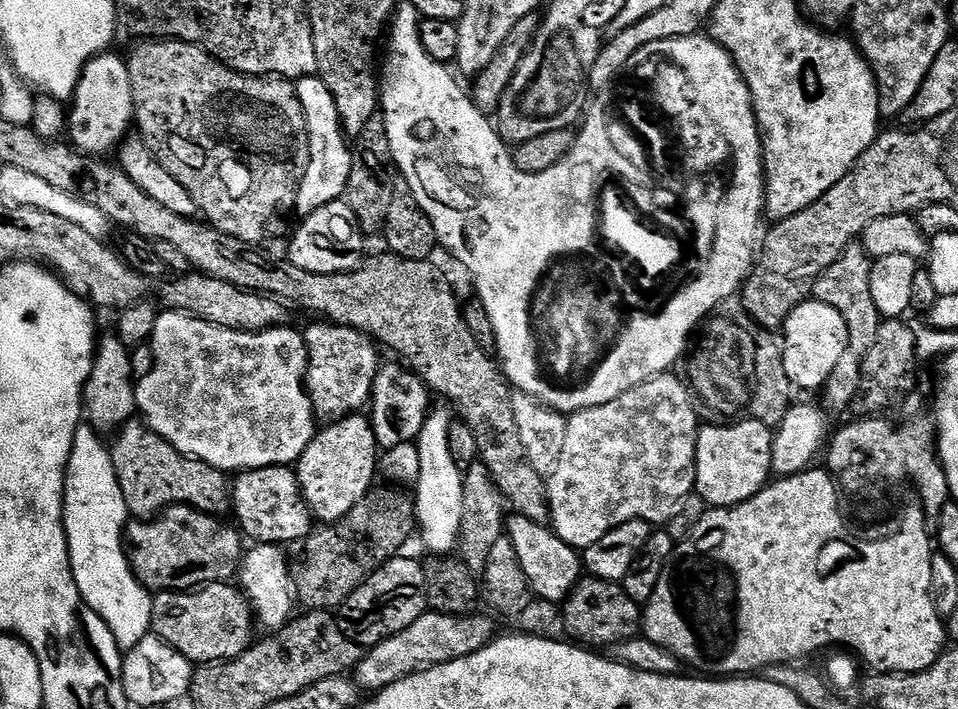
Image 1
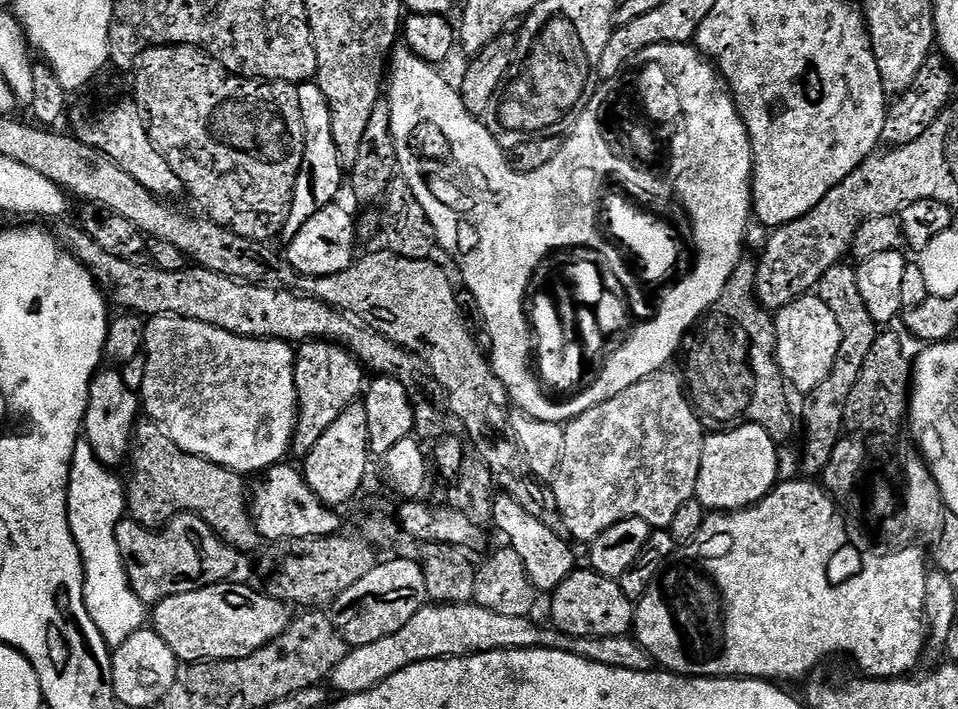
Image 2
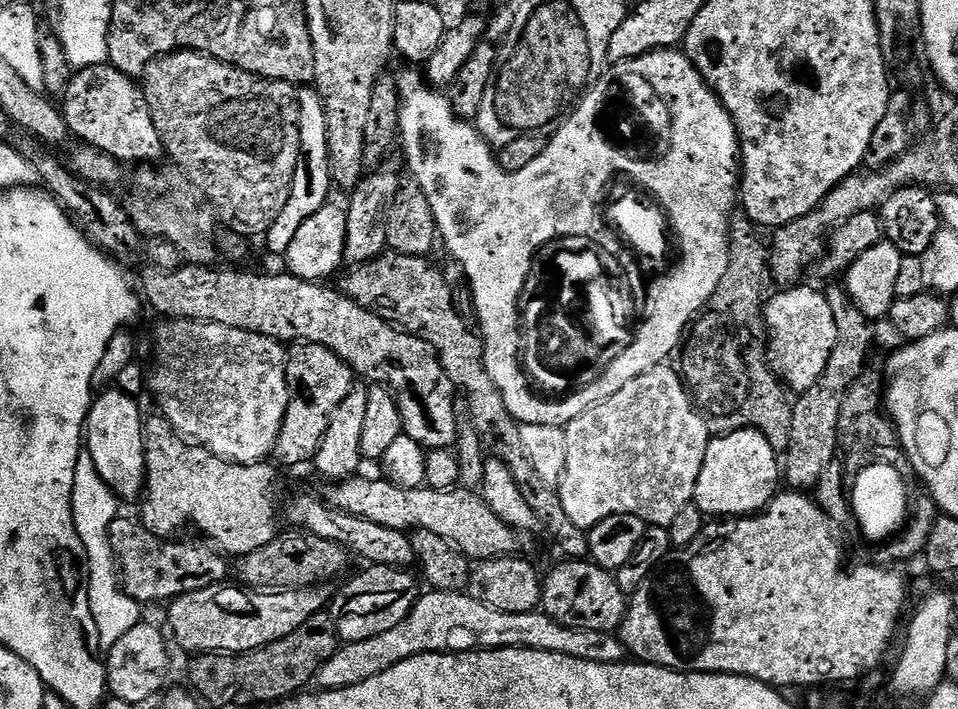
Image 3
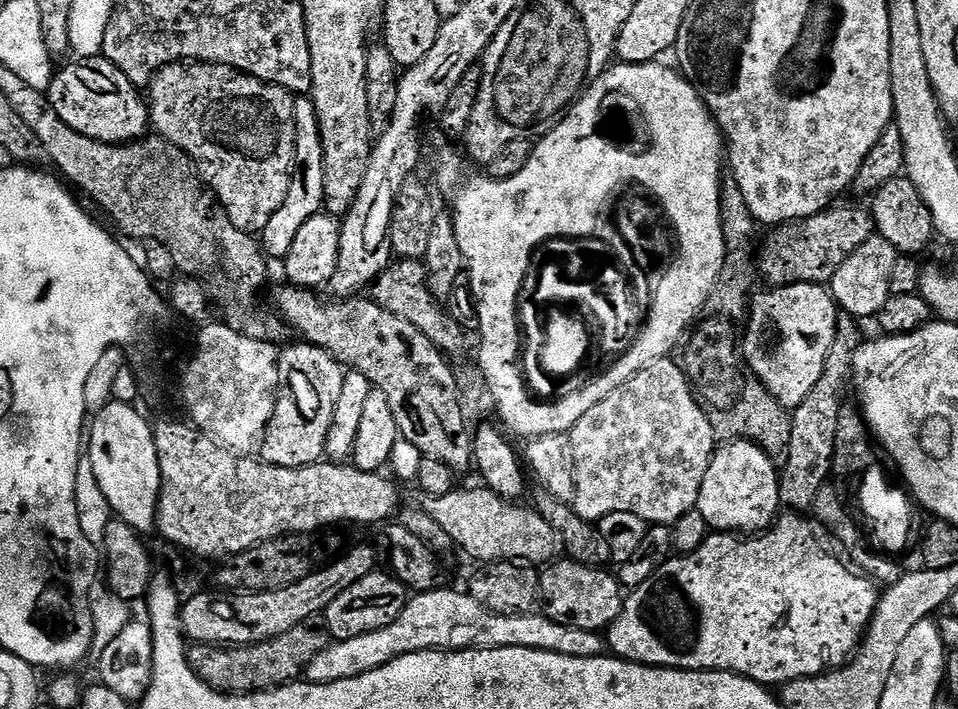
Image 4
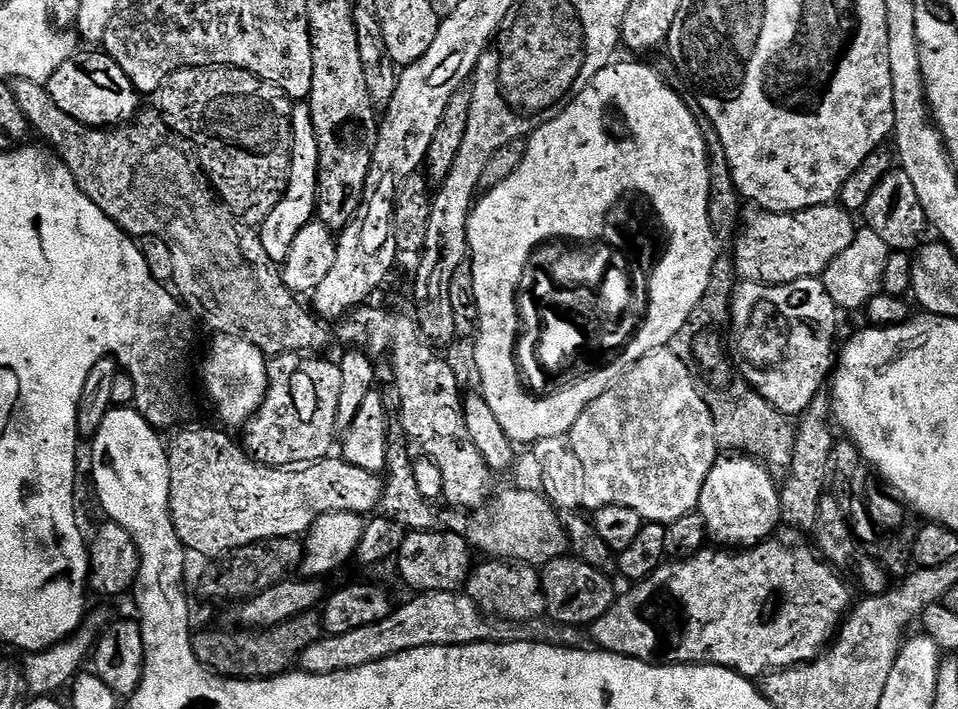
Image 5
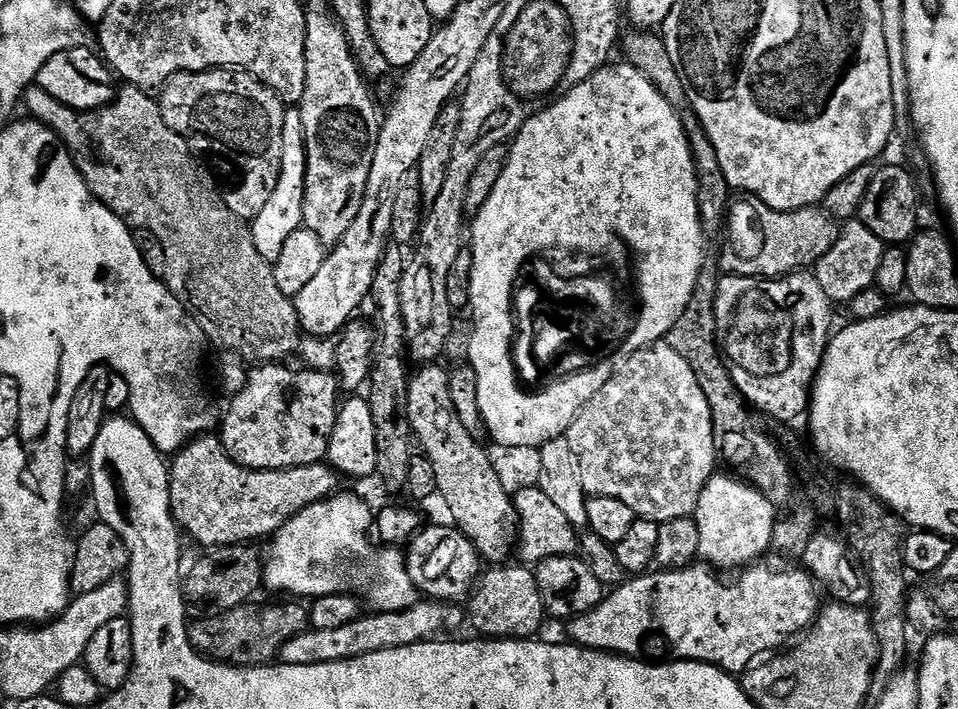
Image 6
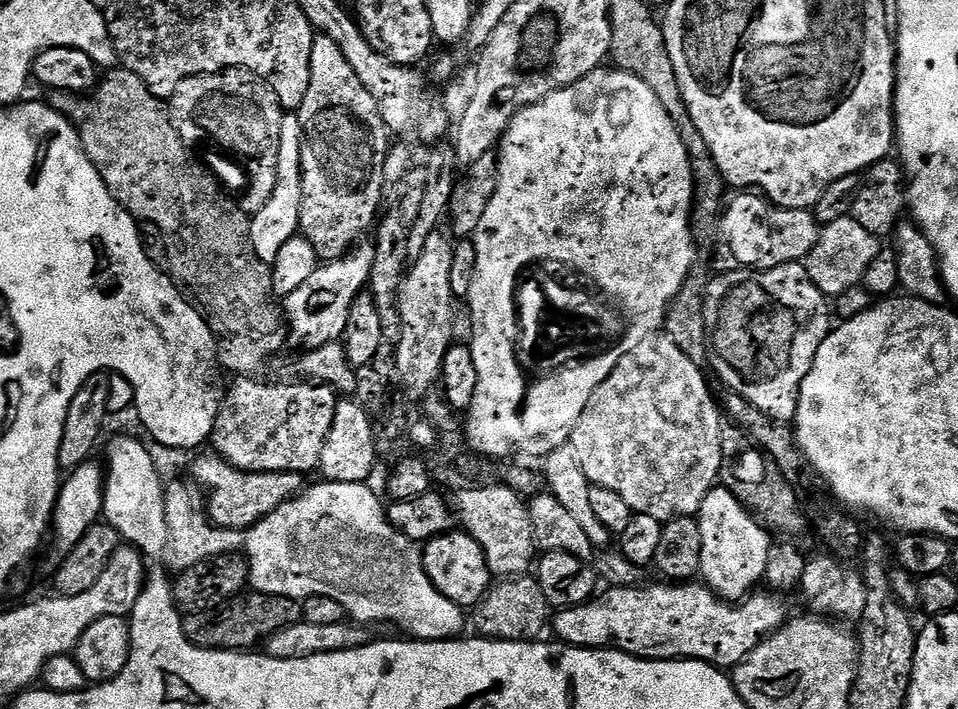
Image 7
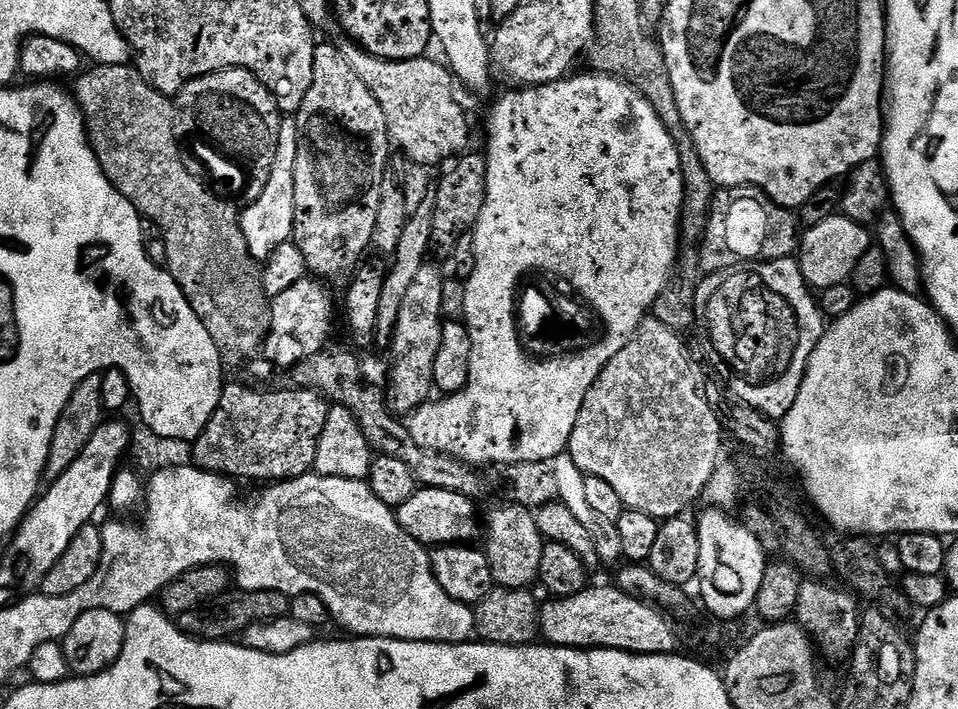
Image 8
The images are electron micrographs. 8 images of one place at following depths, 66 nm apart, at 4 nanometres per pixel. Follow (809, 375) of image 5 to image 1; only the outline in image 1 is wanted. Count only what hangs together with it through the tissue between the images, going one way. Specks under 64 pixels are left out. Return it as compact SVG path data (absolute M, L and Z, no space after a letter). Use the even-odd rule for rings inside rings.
M815 298L802 301L784 319L782 329L784 365L793 386L797 389L823 389L826 378L830 378L834 366L838 363L838 358L842 358L842 350L846 350L847 341L846 318L842 318L842 314L838 314L838 310L834 310L834 306L826 306L826 302Z

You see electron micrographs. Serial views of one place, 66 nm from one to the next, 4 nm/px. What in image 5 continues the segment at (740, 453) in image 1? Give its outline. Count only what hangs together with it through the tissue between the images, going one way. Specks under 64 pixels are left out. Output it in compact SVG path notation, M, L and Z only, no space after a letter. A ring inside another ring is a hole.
M728 454L728 457L717 459L710 470L710 478L706 478L706 486L702 486L699 514L708 527L709 537L717 545L727 546L732 550L747 550L764 543L773 535L772 532L781 523L780 490L777 481L765 470L759 460L743 454Z

